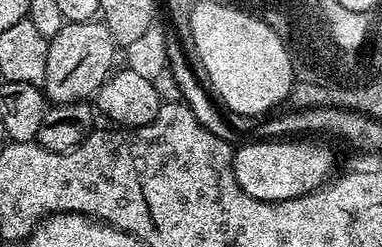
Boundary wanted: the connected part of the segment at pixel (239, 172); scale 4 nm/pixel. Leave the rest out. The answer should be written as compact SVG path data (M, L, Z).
M252 140L246 146L237 146L233 151L233 172L239 188L247 196L255 196L264 202L278 202L288 198L302 198L305 194L317 190L330 181L333 170L333 154L317 142L299 142L303 140Z

